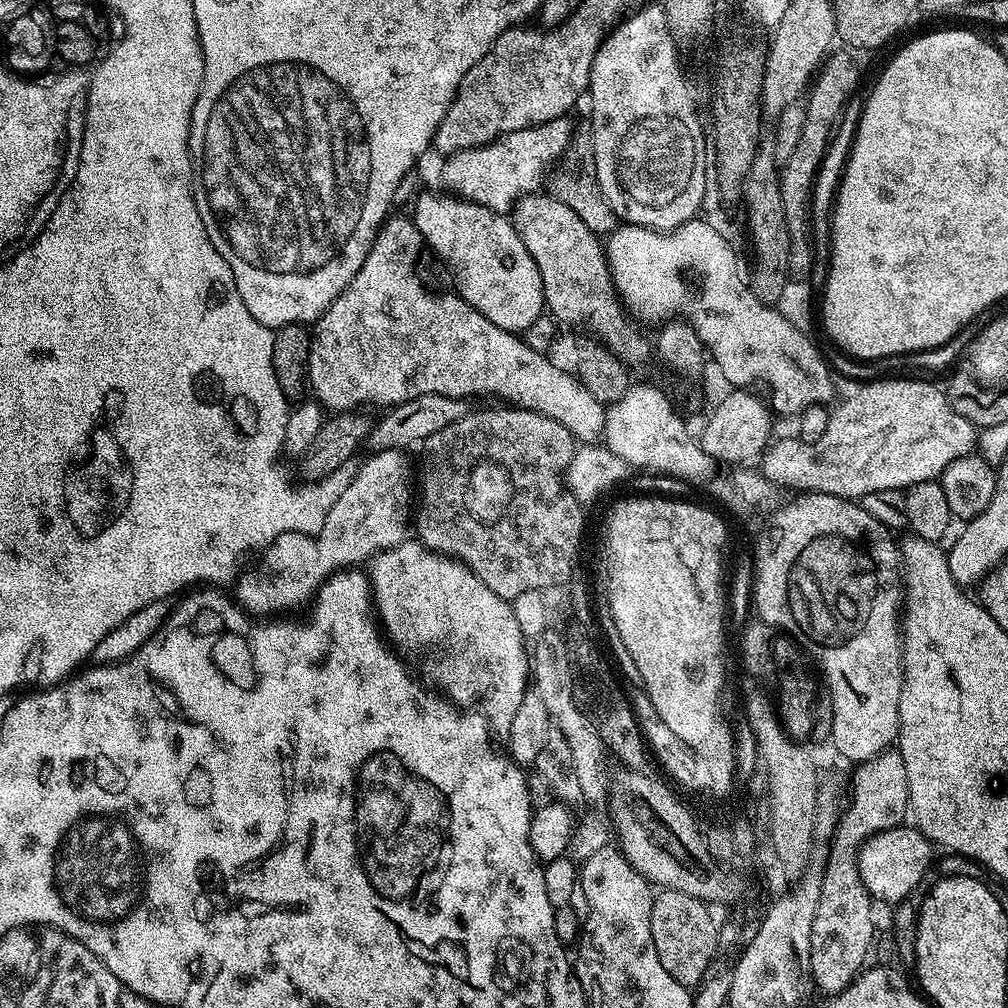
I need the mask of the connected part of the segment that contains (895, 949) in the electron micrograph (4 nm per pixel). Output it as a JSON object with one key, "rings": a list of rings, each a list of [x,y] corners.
{"rings":[[[935,857],[929,860],[924,872],[920,872],[920,881],[912,884],[912,889],[904,892],[903,898],[887,900],[887,898],[877,898],[870,894],[870,890],[864,889],[865,900],[868,900],[869,918],[869,945],[865,951],[864,959],[857,964],[855,972],[852,972],[848,980],[837,988],[838,993],[845,993],[846,990],[856,987],[864,976],[871,972],[888,972],[897,975],[905,984],[907,989],[918,991],[920,996],[927,999],[931,1005],[936,1005],[936,996],[930,996],[928,984],[920,977],[920,936],[917,930],[917,905],[912,905],[911,900],[916,902],[923,901],[928,892],[933,889],[938,879],[938,862]]]}

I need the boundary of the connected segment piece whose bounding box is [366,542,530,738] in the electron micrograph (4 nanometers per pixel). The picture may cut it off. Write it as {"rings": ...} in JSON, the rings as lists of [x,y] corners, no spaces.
{"rings":[[[405,542],[386,552],[377,552],[367,568],[370,600],[387,643],[405,657],[420,656],[421,674],[433,689],[448,692],[444,694],[451,703],[476,706],[472,704],[480,700],[488,728],[501,738],[507,737],[523,696],[530,688],[530,656],[524,653],[526,639],[512,613],[511,603],[492,593],[465,564],[437,555],[419,542]]]}

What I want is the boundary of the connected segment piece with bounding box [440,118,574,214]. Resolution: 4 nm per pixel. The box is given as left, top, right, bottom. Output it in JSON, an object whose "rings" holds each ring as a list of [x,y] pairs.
{"rings":[[[564,118],[551,120],[521,132],[511,132],[492,144],[483,144],[481,148],[456,152],[447,157],[443,161],[444,169],[440,172],[445,186],[449,188],[446,188],[447,191],[460,197],[462,201],[472,201],[503,214],[511,213],[522,197],[541,191],[540,179],[544,175],[547,177],[553,171],[552,163],[556,159],[557,163],[567,153],[574,132],[568,122]]]}

